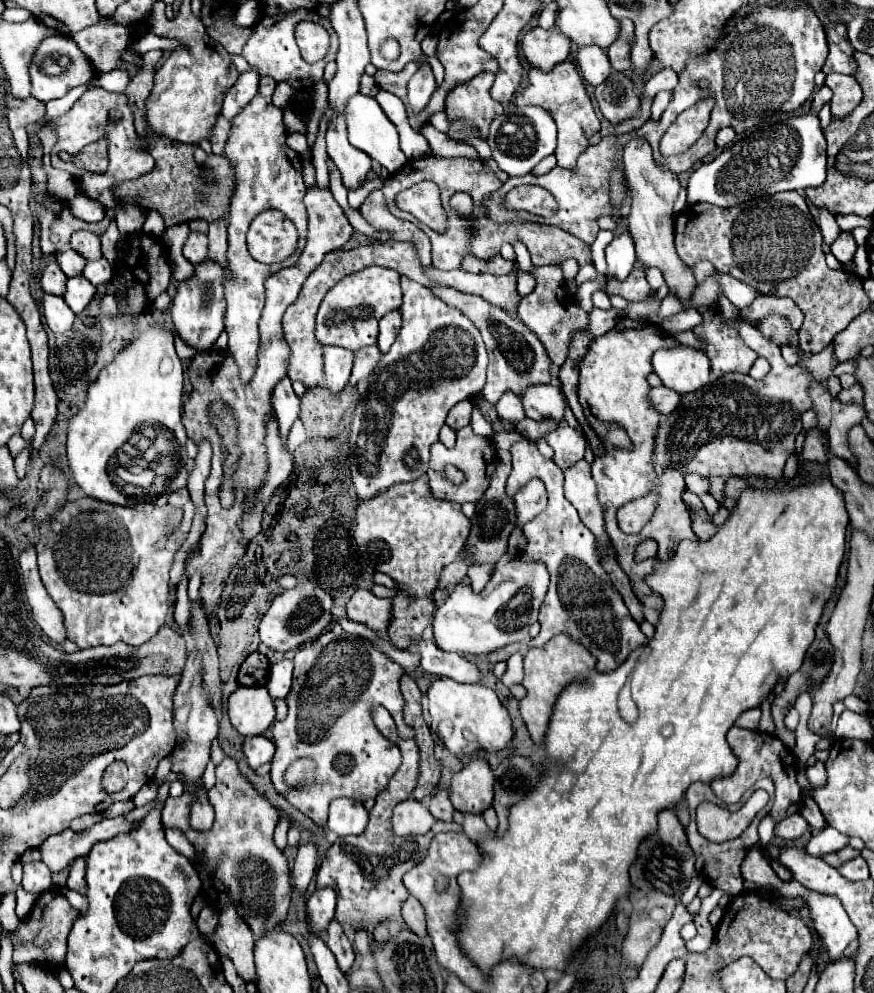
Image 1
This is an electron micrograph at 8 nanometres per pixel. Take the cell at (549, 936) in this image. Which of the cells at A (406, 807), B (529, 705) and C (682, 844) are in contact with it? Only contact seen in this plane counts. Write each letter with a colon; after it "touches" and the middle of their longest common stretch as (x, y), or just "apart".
A: apart
B: touches (557, 700)
C: touches (638, 847)

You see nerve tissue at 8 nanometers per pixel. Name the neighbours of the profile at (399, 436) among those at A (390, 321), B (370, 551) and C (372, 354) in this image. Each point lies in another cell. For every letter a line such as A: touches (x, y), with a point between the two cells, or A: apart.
A: touches (397, 334)
B: touches (393, 485)
C: touches (375, 366)

